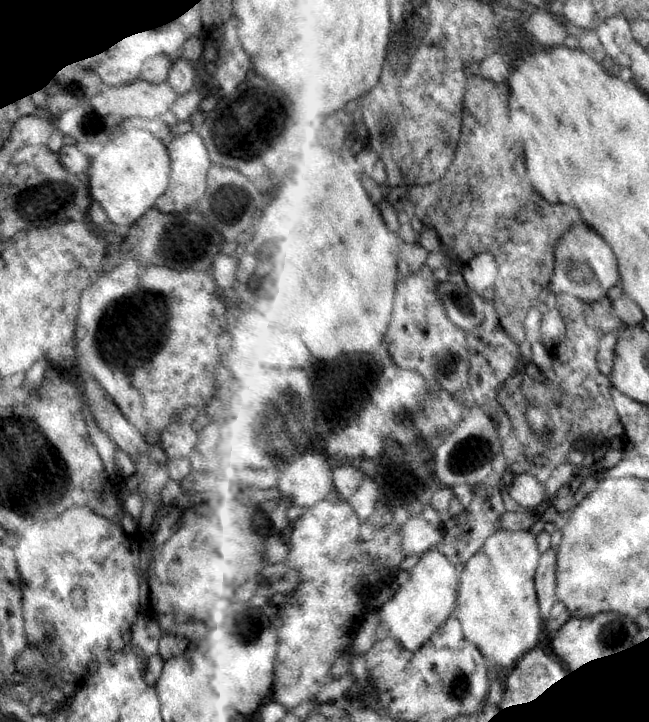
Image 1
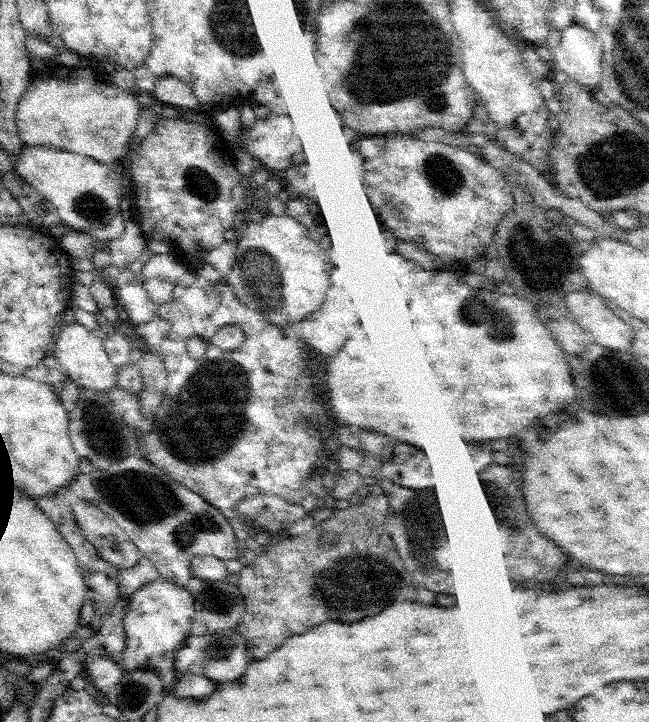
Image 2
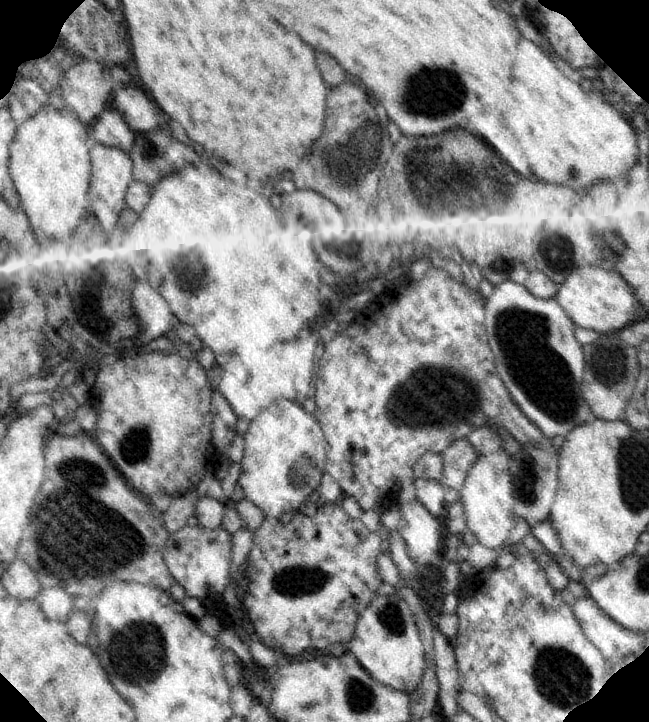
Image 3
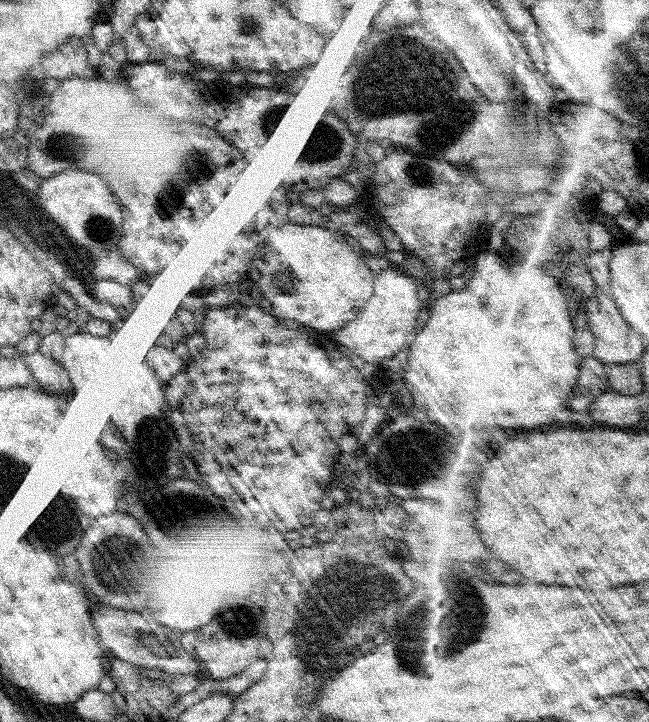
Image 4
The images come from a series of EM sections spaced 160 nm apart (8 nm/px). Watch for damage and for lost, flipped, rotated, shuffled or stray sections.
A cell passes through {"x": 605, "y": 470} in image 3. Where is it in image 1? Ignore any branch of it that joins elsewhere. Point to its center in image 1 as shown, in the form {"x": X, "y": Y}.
{"x": 495, "y": 602}

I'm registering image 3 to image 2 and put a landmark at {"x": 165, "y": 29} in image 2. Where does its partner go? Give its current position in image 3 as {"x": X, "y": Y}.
{"x": 195, "y": 708}

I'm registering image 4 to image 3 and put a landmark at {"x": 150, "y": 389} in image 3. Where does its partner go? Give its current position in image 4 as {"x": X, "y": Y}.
{"x": 455, "y": 230}

